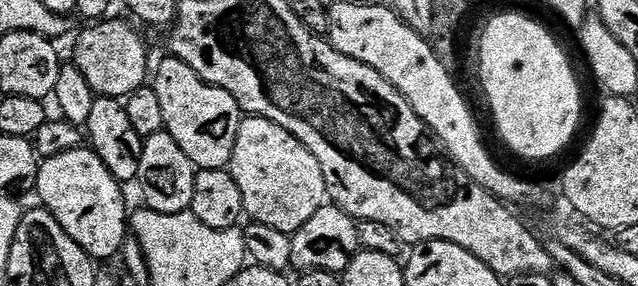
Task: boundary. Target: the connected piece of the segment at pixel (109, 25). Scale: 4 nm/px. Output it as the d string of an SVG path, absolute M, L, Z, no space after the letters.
M105 19L93 23L76 40L74 65L85 76L96 96L126 98L131 92L145 87L150 76L148 48L144 40L128 24L120 20Z

